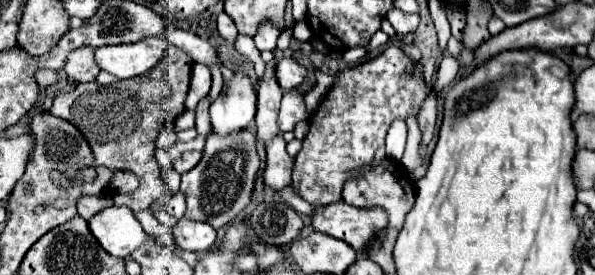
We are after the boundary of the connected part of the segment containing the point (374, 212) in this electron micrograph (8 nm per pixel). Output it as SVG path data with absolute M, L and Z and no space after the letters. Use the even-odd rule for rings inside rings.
M343 200L327 206L315 206L311 216L311 226L317 232L329 234L353 246L357 252L365 252L367 242L377 234L385 234L385 210L381 208L355 208Z

